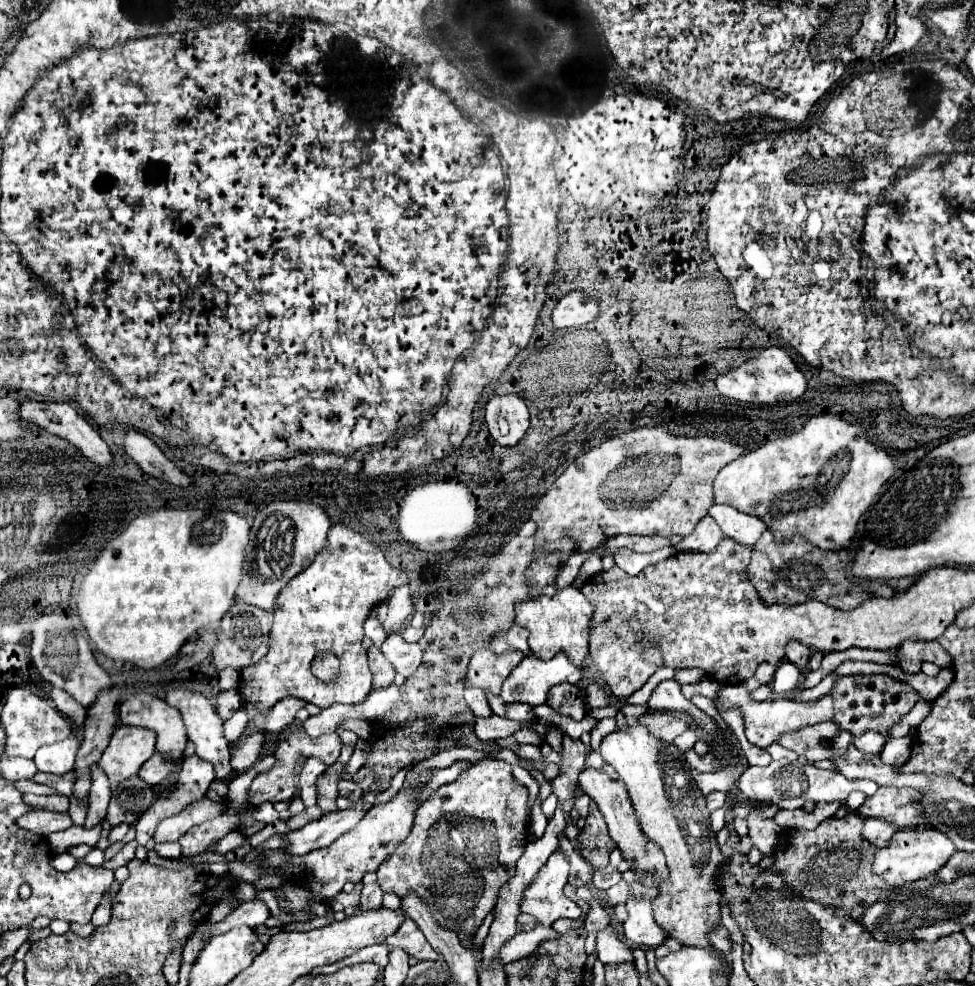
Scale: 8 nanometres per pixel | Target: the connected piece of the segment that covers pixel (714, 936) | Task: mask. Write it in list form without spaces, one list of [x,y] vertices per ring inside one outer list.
[[[724,926],[710,928],[708,940],[710,940],[710,944],[712,944],[716,950],[720,950],[720,952],[730,952],[730,936],[728,936],[728,930],[726,930]]]

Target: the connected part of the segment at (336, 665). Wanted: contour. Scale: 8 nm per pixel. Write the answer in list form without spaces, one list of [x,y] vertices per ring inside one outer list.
[[[320,652],[312,660],[312,674],[322,682],[334,682],[340,676],[340,660],[332,652]]]

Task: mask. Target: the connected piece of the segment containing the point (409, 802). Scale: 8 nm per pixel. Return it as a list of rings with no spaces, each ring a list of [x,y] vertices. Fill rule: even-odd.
[[[458,760],[458,762],[452,762],[446,768],[430,768],[430,770],[426,770],[426,782],[424,784],[414,784],[408,790],[398,790],[398,794],[392,800],[388,800],[384,804],[376,804],[374,808],[370,808],[370,812],[362,818],[362,822],[356,828],[352,828],[350,832],[340,836],[342,840],[336,840],[334,844],[313,850],[302,857],[293,856],[289,858],[288,862],[302,868],[303,872],[300,881],[307,886],[295,886],[294,882],[291,881],[284,882],[281,885],[282,892],[275,892],[280,908],[286,914],[301,910],[309,912],[307,903],[309,900],[316,900],[316,902],[330,900],[330,898],[334,898],[336,894],[342,892],[346,882],[358,884],[362,880],[364,872],[376,872],[378,866],[382,864],[382,860],[396,848],[396,844],[408,836],[408,832],[410,832],[410,828],[414,824],[414,814],[420,808],[420,804],[424,804],[440,786],[454,782],[462,772],[470,770],[474,764],[476,762]],[[282,895],[288,896],[290,902],[284,904],[281,900]]]

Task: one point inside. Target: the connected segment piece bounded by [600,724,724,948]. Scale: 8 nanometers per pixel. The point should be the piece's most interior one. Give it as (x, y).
(672, 810)

